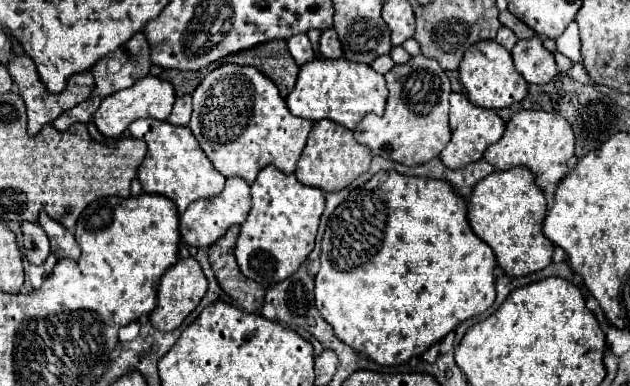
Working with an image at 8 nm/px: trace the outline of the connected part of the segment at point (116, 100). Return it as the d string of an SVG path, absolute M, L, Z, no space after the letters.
M148 74L148 76L140 78L138 82L134 82L134 86L130 86L130 88L126 88L126 90L120 90L120 92L116 92L116 94L110 94L106 100L102 100L102 104L100 104L100 108L94 112L92 120L94 120L96 128L98 128L104 136L116 138L116 136L120 136L120 134L130 126L130 122L134 122L136 118L166 120L168 114L170 114L170 110L172 110L174 100L176 100L176 94L174 94L172 84Z

